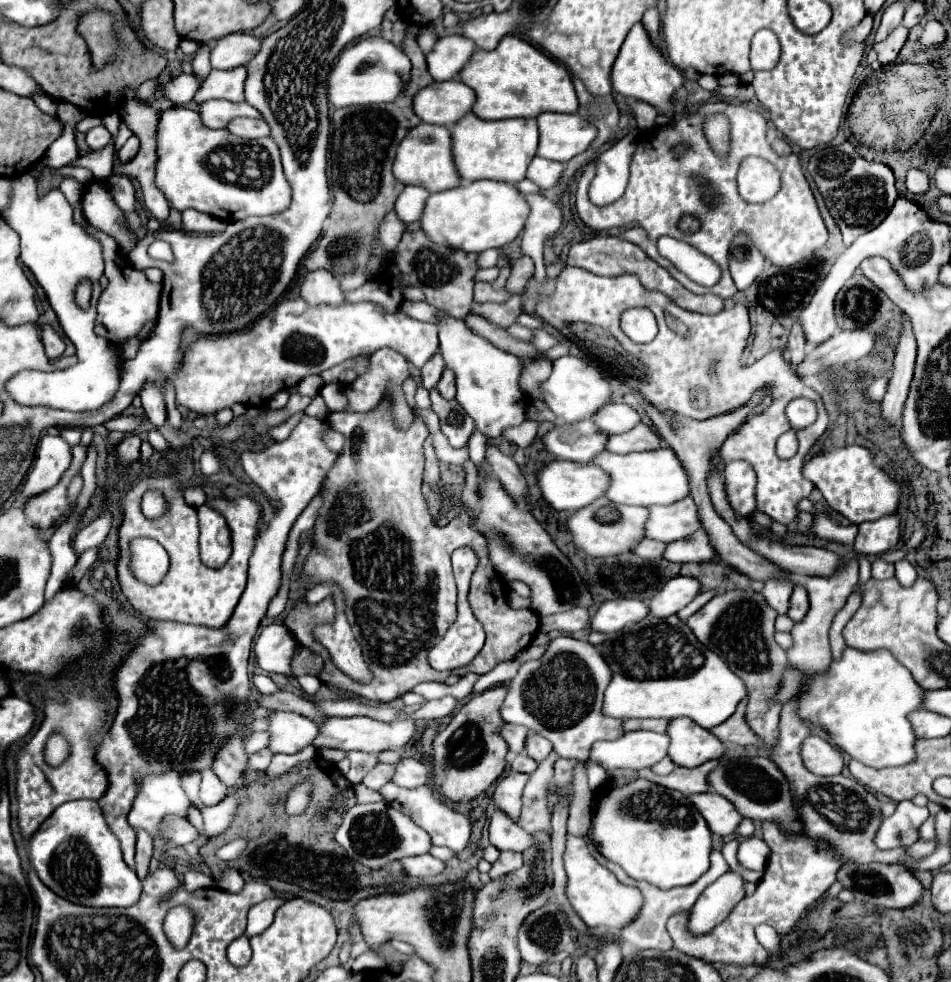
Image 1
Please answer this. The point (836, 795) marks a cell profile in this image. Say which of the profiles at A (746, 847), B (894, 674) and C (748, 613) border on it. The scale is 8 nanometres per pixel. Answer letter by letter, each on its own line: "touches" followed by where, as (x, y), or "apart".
A: touches (769, 852)
B: touches (798, 710)
C: touches (777, 728)

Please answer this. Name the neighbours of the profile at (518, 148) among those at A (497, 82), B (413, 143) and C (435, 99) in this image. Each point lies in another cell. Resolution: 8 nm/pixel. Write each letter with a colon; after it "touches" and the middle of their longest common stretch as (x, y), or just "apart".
A: touches (502, 118)
B: touches (453, 157)
C: touches (461, 119)

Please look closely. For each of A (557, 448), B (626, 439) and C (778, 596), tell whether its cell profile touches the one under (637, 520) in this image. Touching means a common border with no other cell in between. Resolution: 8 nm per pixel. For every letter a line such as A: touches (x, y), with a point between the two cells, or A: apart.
A: apart
B: apart
C: apart

